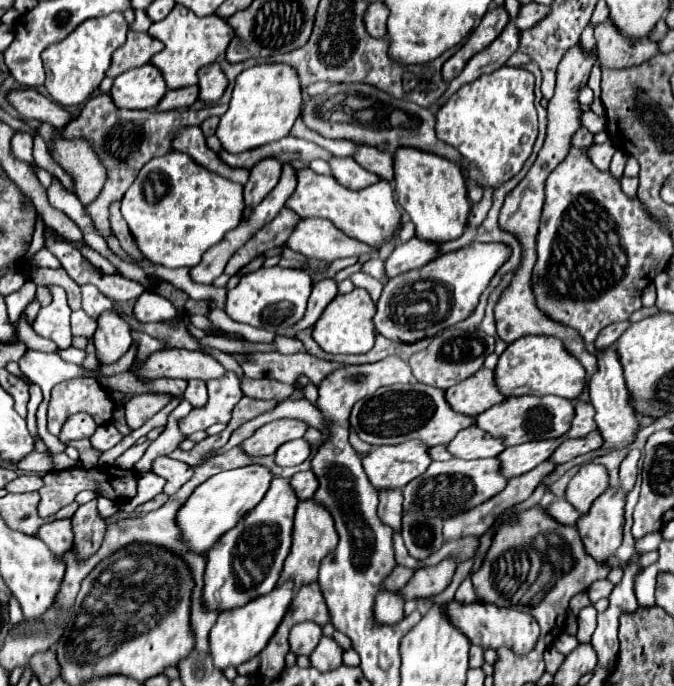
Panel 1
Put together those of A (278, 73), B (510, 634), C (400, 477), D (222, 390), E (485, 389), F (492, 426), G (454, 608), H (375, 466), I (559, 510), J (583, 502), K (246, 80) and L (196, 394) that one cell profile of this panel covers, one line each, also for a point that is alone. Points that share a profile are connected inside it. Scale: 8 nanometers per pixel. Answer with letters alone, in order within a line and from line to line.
A K
B G
C H
D
E
F
I
J
L

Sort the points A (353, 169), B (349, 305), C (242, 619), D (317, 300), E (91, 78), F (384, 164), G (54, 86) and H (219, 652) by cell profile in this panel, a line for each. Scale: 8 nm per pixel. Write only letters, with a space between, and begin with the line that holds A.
A
B
C H
D
E G
F

